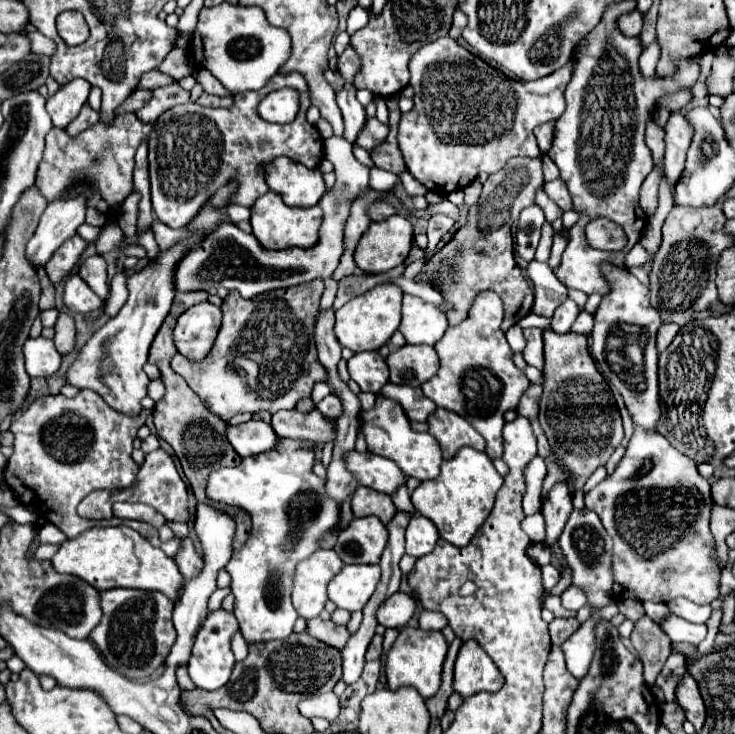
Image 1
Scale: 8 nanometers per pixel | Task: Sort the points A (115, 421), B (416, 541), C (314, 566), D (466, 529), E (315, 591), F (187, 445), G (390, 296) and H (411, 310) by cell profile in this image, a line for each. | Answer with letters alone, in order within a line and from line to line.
A
B
C E
D
F
G
H

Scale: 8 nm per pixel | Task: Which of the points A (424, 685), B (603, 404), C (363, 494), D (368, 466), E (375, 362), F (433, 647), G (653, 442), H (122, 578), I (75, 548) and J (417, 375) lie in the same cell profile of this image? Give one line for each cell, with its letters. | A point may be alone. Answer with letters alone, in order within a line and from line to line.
A F
B
C
D
E
G
H I
J

